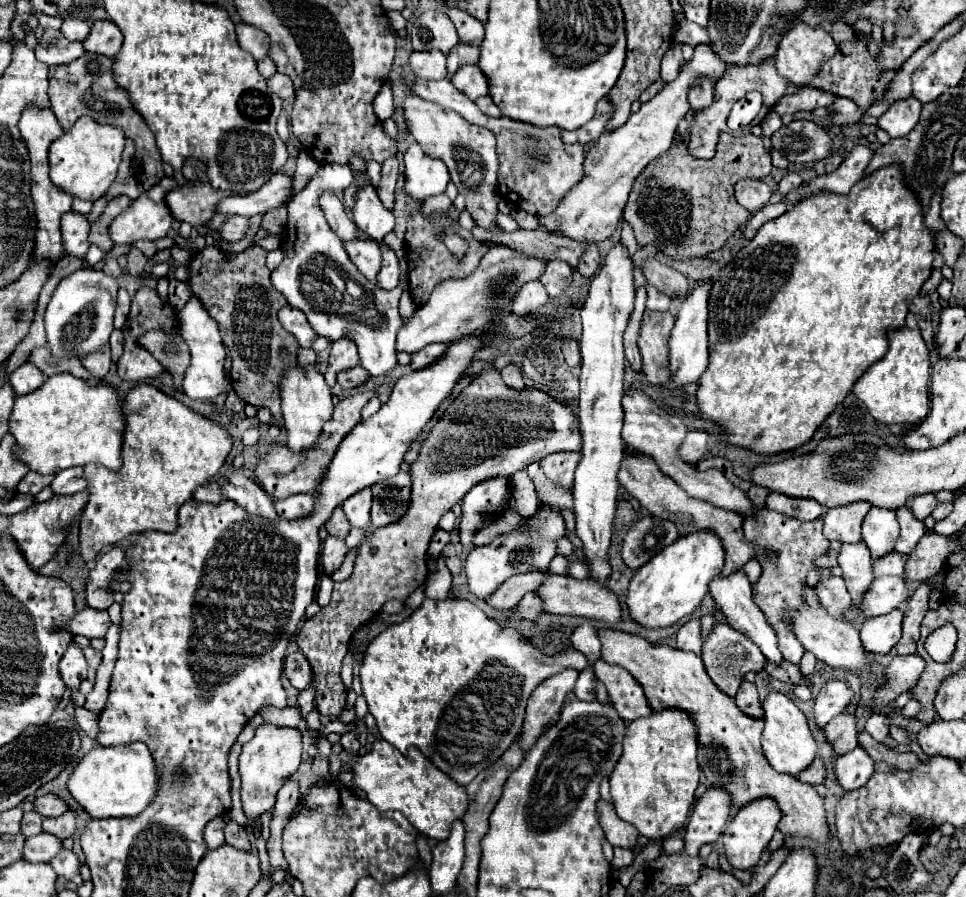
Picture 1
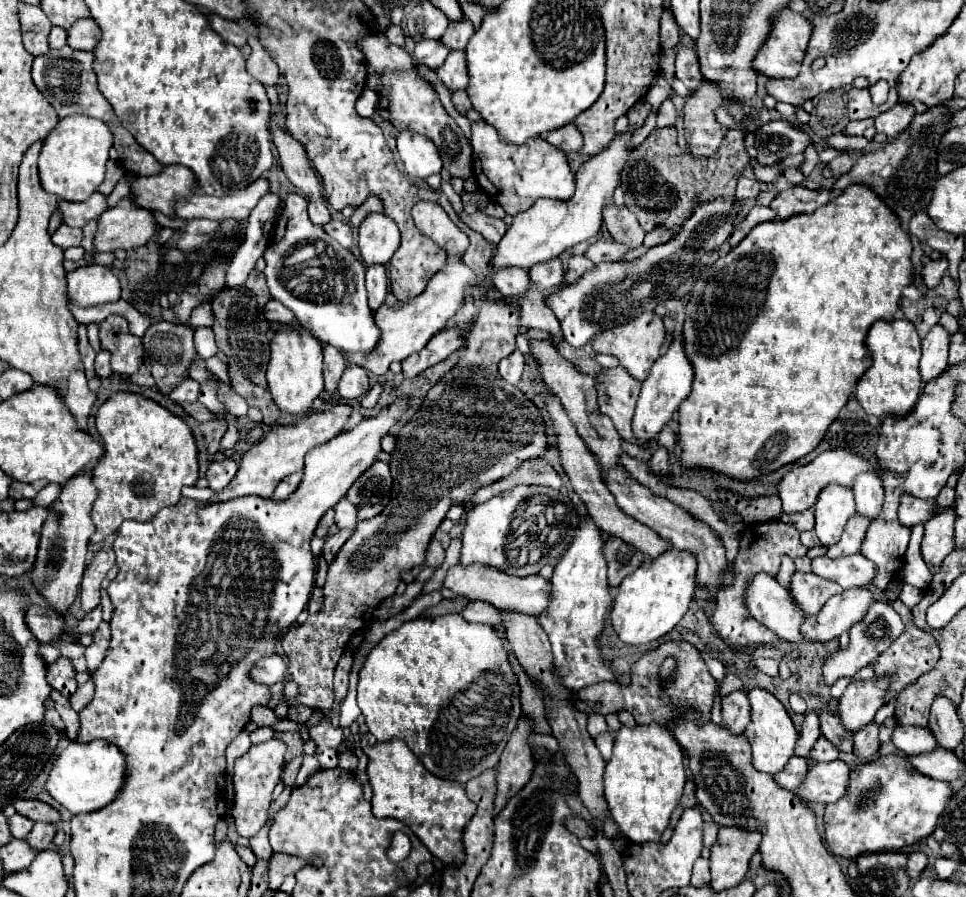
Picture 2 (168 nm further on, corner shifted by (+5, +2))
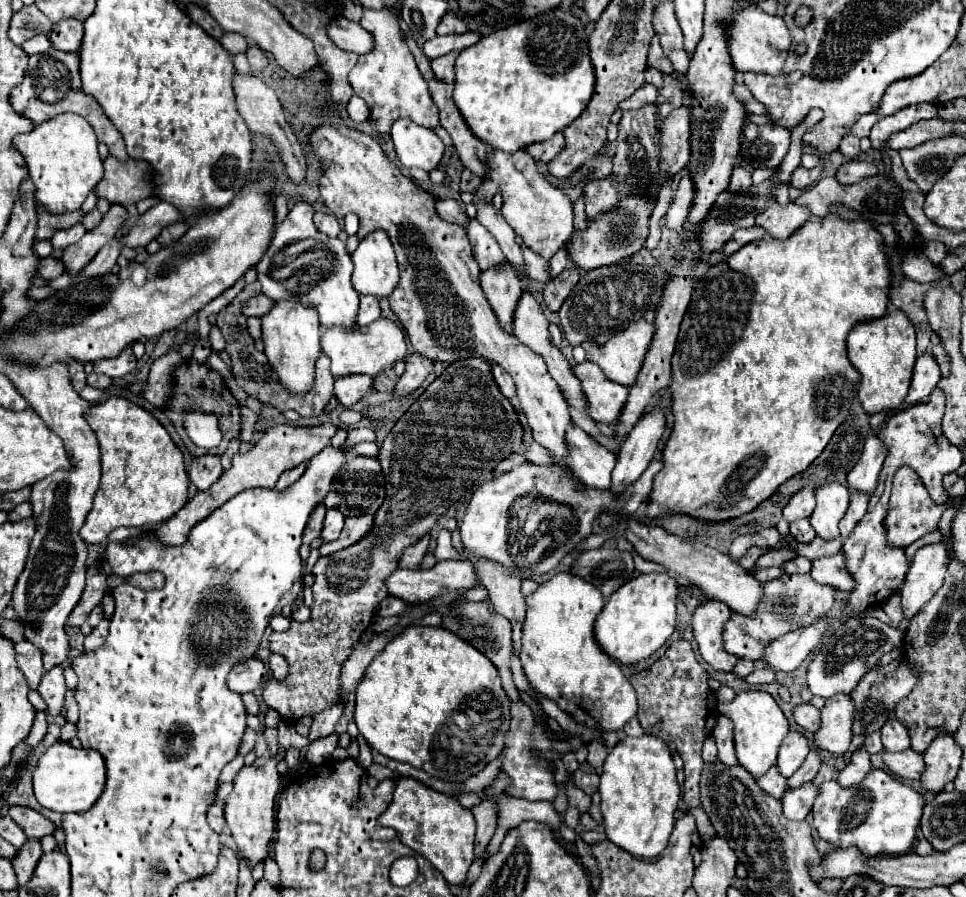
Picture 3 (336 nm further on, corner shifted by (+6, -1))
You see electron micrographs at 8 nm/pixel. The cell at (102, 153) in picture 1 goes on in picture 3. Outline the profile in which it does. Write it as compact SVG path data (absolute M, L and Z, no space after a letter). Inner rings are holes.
M62 113L38 125L30 133L14 137L14 147L24 155L30 179L36 185L36 199L52 213L76 211L86 201L88 193L102 179L102 159L98 153L98 139L84 117Z

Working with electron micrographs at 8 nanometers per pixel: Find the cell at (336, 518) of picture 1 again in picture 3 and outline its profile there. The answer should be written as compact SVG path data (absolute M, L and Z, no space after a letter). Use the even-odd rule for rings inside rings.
M318 505L318 507L314 509L314 513L310 515L310 521L308 521L306 529L304 529L304 543L306 543L306 545L310 545L316 537L320 537L324 515L326 515L326 507L324 507L324 505Z

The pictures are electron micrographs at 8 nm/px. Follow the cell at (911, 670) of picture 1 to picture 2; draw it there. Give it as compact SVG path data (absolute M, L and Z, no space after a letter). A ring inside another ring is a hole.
M875 676L873 680L853 680L839 698L839 720L851 734L867 726L875 712L883 706L883 694L887 692L889 678Z

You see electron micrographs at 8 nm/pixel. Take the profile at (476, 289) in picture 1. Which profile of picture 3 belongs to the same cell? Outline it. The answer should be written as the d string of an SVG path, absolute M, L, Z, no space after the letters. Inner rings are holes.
M380 317L378 321L374 321L366 327L356 327L352 333L344 333L338 327L326 329L326 331L322 331L320 345L322 345L322 351L332 361L330 369L332 369L334 377L344 377L344 375L354 375L354 373L376 377L380 371L384 371L384 369L392 367L396 361L400 361L408 351L408 341L406 341L404 329L396 321L384 319L384 317Z

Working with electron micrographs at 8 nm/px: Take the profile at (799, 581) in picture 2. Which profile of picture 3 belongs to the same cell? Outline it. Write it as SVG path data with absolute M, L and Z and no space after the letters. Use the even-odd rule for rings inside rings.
M782 575L766 583L764 599L758 605L754 617L744 617L734 613L730 621L724 625L726 651L750 661L762 659L762 653L766 653L766 645L770 645L770 641L786 635L788 631L810 625L820 615L826 615L836 601L834 595L836 595L834 587L820 585L810 575Z

